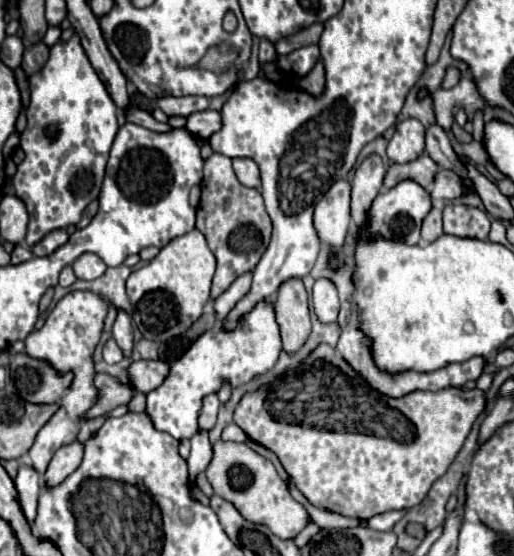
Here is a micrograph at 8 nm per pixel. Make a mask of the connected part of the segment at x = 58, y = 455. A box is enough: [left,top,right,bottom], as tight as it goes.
[45,442,83,488]

